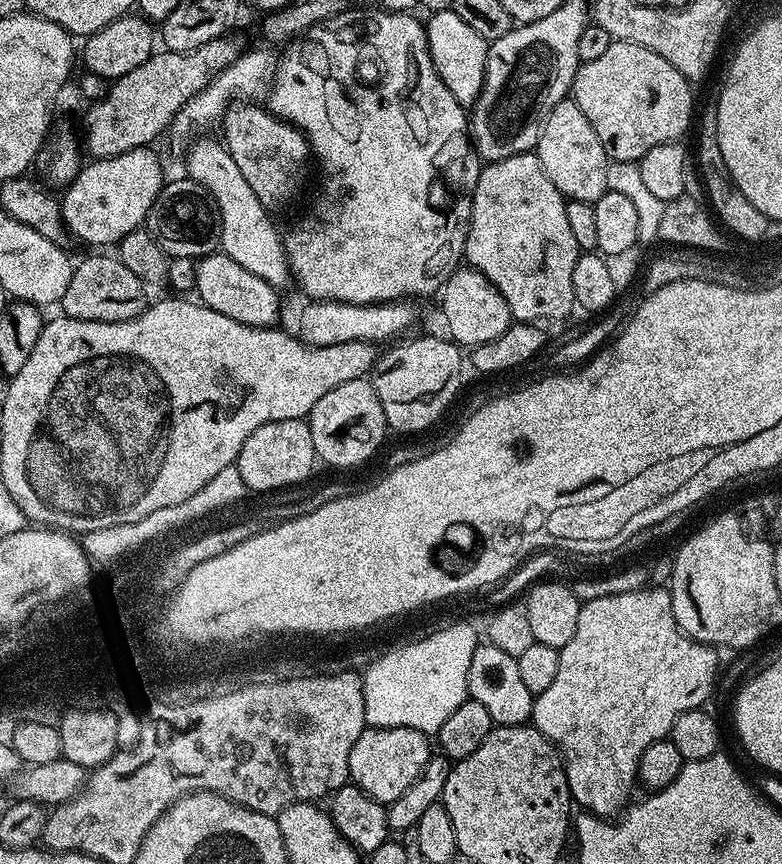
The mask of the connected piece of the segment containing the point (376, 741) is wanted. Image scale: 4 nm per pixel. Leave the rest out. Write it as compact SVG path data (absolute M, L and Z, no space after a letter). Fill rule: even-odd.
M365 727L363 734L354 742L354 750L350 750L348 775L351 783L358 785L370 798L385 806L393 804L406 790L416 785L416 781L424 773L424 767L434 755L434 748L428 745L429 733L410 730L409 728L370 728Z

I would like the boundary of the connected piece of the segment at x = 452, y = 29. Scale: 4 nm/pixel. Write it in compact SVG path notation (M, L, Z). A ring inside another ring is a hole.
M451 7L433 12L426 20L424 33L428 39L430 58L434 62L434 70L438 70L438 78L446 82L446 90L454 94L454 98L465 110L471 109L482 90L482 82L486 74L486 58L489 41L477 34Z

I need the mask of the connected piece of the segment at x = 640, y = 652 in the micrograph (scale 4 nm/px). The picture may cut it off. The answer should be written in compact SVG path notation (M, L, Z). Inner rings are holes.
M649 586L639 588L626 594L606 594L606 598L594 598L585 600L578 610L578 626L574 630L574 638L566 642L566 646L560 649L558 658L558 671L553 684L542 694L534 697L532 702L531 723L538 729L545 738L556 745L563 761L564 772L568 775L568 789L572 792L572 799L577 805L580 804L585 813L601 818L616 818L629 807L633 799L632 787L637 787L638 773L640 771L640 759L642 754L654 742L665 739L671 733L674 722L682 714L686 714L695 708L704 708L707 700L711 698L712 691L716 688L716 671L721 671L721 653L711 644L700 644L697 640L691 640L674 618L674 606L672 605L672 594L667 587Z

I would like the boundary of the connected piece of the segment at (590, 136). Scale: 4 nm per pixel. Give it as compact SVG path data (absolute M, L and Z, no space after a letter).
M572 99L559 100L554 110L550 110L534 151L542 162L542 170L546 170L546 178L550 178L550 182L554 182L557 190L568 200L581 200L593 205L608 191L608 155L606 150L602 150L602 142L598 142L598 134L594 134L594 126L586 122L586 114L578 110Z

